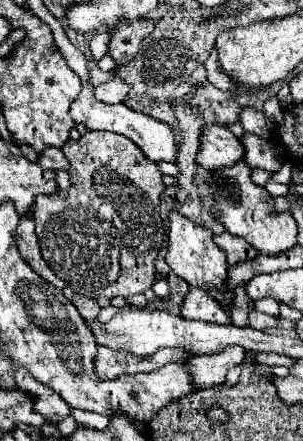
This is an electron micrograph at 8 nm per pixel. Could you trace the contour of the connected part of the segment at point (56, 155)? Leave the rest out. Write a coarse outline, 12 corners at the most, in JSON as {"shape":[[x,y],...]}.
{"shape":[[58,147],[38,153],[44,169],[68,169],[68,159]]}

